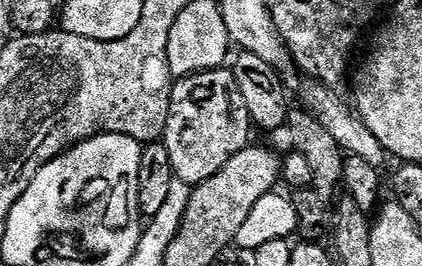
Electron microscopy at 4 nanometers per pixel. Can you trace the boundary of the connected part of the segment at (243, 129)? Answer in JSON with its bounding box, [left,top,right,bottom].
[163,69,250,188]

